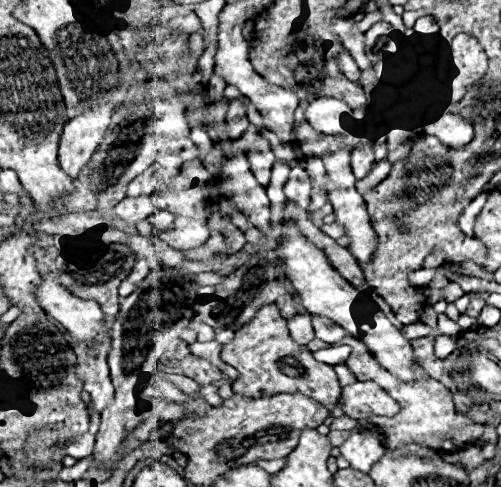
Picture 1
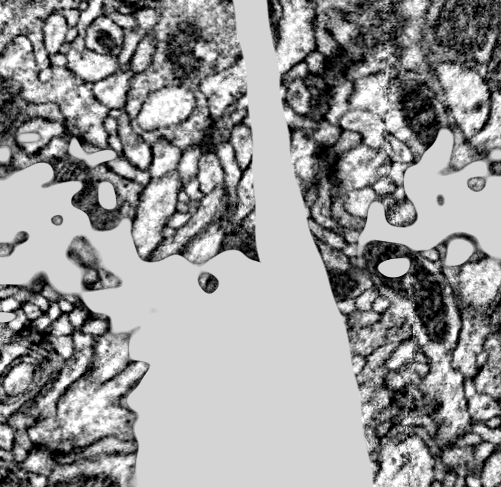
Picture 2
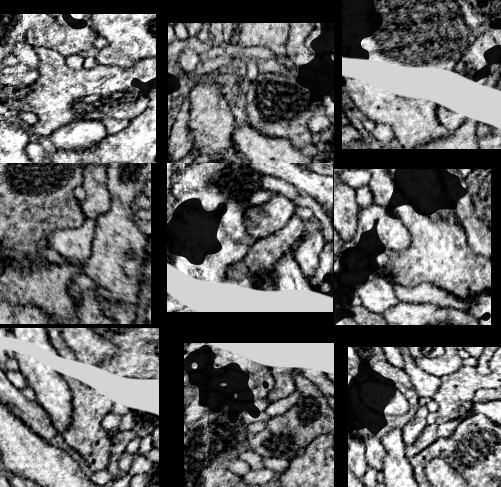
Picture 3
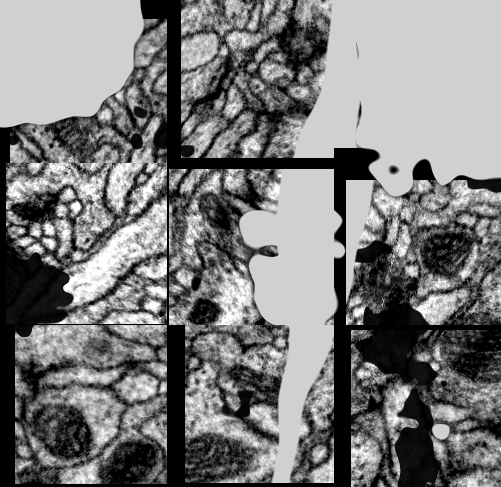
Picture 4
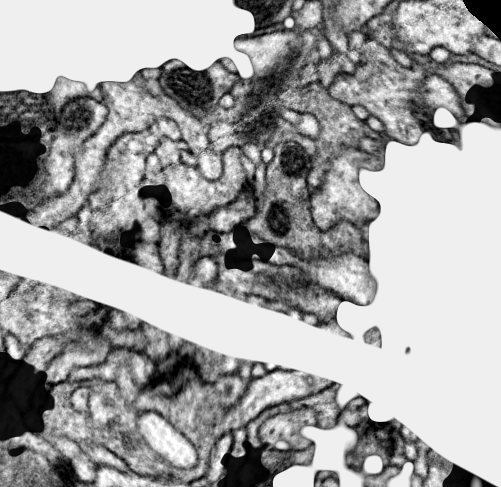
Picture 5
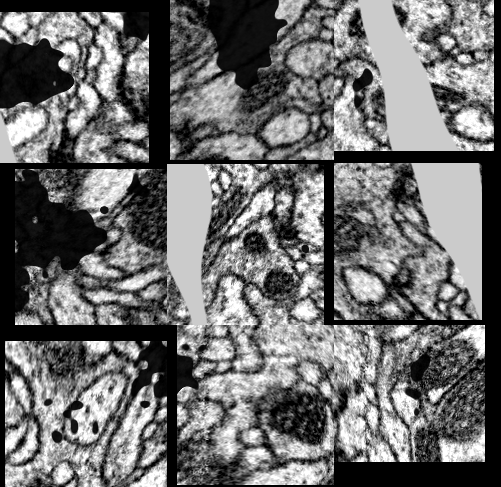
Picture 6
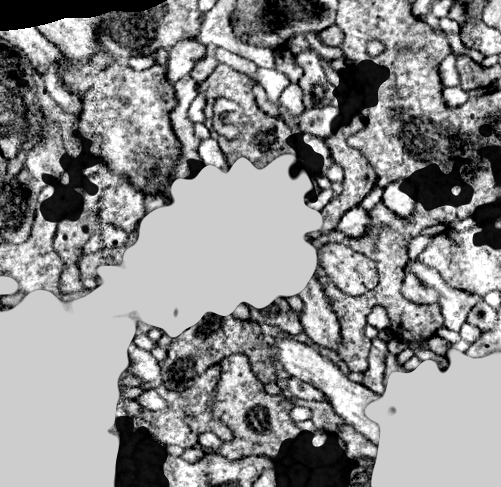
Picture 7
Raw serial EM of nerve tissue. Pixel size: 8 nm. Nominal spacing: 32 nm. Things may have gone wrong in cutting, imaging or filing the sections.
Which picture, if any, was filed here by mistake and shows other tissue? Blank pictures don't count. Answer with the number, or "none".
none

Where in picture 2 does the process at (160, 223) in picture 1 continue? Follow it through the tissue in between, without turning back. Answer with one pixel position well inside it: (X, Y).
(384, 187)

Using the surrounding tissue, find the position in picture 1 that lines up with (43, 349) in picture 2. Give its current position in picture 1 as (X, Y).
(464, 348)

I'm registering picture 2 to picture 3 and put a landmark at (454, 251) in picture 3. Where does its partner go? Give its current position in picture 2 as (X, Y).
(72, 414)

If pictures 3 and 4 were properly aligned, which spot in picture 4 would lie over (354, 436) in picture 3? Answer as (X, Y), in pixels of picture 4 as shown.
(208, 95)

